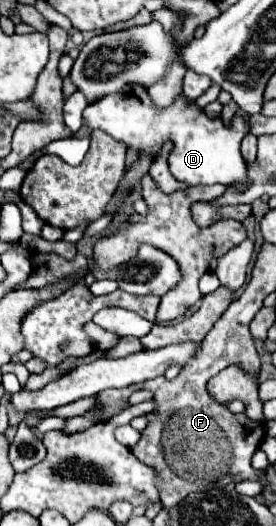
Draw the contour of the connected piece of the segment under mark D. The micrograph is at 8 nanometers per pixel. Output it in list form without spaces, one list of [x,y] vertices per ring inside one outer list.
[[[128,83],[118,93],[106,95],[100,101],[96,101],[84,109],[82,121],[88,127],[84,137],[53,141],[39,153],[28,156],[18,167],[28,171],[33,163],[45,154],[60,155],[66,163],[76,165],[83,161],[89,149],[92,131],[100,129],[100,131],[108,133],[110,137],[114,137],[116,141],[124,143],[128,149],[134,149],[136,153],[144,153],[152,161],[160,155],[162,143],[172,141],[174,149],[168,155],[168,169],[176,181],[184,181],[188,185],[220,183],[224,187],[234,187],[240,193],[246,187],[250,187],[250,183],[252,183],[248,179],[246,161],[240,153],[240,143],[248,133],[248,119],[250,119],[250,115],[246,111],[238,109],[234,113],[234,117],[230,119],[230,125],[224,125],[224,121],[220,117],[210,119],[202,107],[194,105],[184,95],[178,95],[170,107],[158,109],[152,103],[148,89],[144,85]]]

